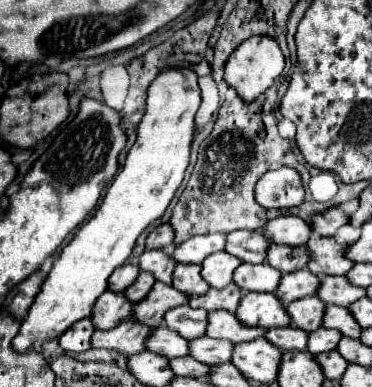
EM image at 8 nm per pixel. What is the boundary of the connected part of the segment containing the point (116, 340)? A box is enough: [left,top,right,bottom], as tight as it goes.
[90,319,150,355]

